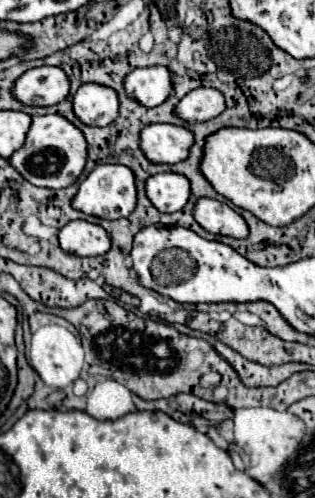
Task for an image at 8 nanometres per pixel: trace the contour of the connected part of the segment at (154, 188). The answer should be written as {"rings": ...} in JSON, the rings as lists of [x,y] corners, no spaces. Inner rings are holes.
{"rings":[[[154,174],[146,182],[146,194],[160,212],[182,210],[190,198],[190,180],[184,174]]]}

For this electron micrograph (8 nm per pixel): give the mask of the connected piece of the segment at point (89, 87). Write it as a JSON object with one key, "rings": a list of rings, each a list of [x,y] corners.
{"rings":[[[88,82],[74,94],[74,112],[88,126],[108,126],[118,118],[118,94],[114,88]]]}

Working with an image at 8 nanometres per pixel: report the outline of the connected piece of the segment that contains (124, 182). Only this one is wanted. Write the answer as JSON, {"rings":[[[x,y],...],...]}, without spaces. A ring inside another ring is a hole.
{"rings":[[[100,164],[80,184],[78,194],[72,200],[72,206],[76,210],[82,210],[86,214],[94,214],[98,218],[118,220],[118,218],[126,218],[136,208],[136,200],[138,200],[136,196],[138,196],[136,178],[128,166],[124,166],[124,164]]]}

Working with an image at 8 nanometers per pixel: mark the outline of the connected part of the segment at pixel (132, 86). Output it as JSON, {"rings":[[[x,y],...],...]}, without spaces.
{"rings":[[[150,66],[150,68],[136,68],[124,80],[130,98],[136,98],[144,106],[160,106],[172,94],[172,72],[166,66]]]}

